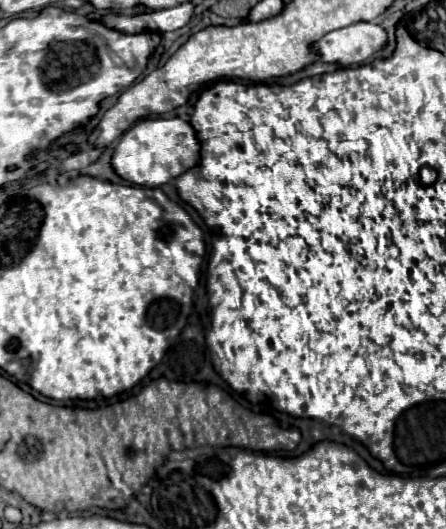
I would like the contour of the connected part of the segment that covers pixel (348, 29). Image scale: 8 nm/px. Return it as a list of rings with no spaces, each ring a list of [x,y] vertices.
[[[356,22],[322,36],[318,42],[314,42],[312,52],[322,62],[352,66],[364,62],[384,46],[386,32],[380,24]]]

